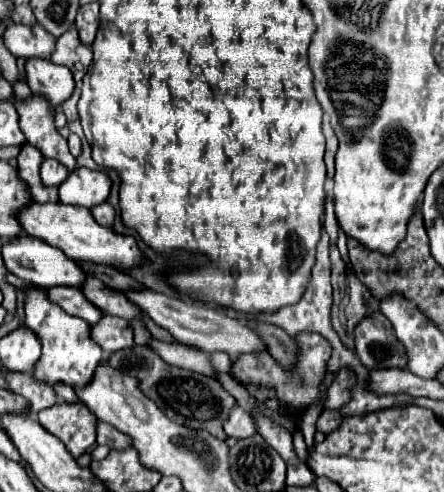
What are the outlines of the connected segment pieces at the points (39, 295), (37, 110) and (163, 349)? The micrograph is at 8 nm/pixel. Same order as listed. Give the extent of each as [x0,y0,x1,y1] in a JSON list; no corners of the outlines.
[[23,286,103,388],[17,96,77,170],[149,340,213,374]]

